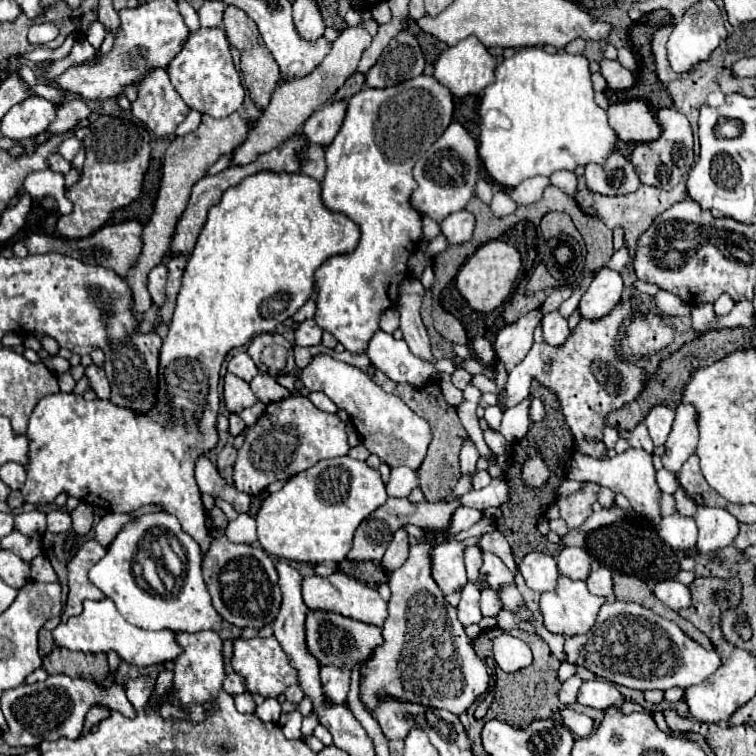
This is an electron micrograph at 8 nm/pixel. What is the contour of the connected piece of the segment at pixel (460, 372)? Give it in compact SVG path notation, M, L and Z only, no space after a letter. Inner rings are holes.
M458 368L451 375L452 383L460 390L464 390L471 381L472 376L462 368Z

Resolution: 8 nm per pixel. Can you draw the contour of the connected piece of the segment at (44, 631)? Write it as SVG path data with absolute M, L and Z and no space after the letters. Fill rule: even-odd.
M54 617L46 623L44 623L44 627L40 629L40 635L38 635L38 649L40 649L40 653L50 653L52 651L52 647L54 647L54 639L52 639L52 629L57 627L61 621L61 617Z

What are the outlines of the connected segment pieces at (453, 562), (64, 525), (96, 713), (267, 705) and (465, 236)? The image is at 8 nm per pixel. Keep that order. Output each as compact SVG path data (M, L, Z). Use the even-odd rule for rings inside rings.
M472 537L458 543L440 543L434 547L432 577L436 583L466 583L466 571L462 563L462 551L466 545L479 544L480 537Z
M50 511L46 517L48 517L48 531L50 531L52 535L66 533L66 531L70 531L70 527L72 527L70 515L66 515L66 513L62 513L62 511Z
M96 703L96 705L92 705L92 707L90 707L90 711L86 713L84 733L88 733L88 731L90 731L92 723L100 723L100 721L102 721L102 719L106 719L108 715L110 715L110 709L108 709L106 705L102 705L102 703Z
M266 699L262 705L256 707L256 717L262 721L270 721L270 723L278 723L280 719L280 703L276 699Z
M468 211L452 213L450 217L446 217L440 223L440 229L442 229L442 235L446 237L446 241L450 245L464 243L464 241L468 241L472 237L472 231L474 231L474 215L468 213Z

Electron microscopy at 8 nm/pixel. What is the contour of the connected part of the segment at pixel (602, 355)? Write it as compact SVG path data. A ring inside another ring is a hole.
M628 299L626 303L620 303L610 317L604 317L602 321L580 321L576 331L568 337L566 345L550 347L546 351L532 345L528 355L512 371L534 371L538 369L538 381L544 383L548 389L552 389L562 405L562 413L566 417L566 423L572 429L574 441L578 445L578 451L584 455L602 459L604 445L600 441L594 441L602 435L604 417L612 409L620 409L622 405L634 401L638 393L642 391L644 371L638 369L630 361L622 361L616 355L616 335L620 325L624 323L624 317L630 309L634 309L636 303ZM550 362L550 371L545 373L545 363Z

